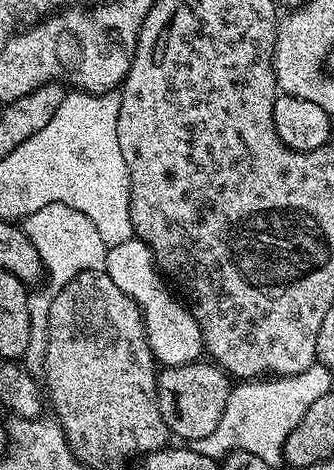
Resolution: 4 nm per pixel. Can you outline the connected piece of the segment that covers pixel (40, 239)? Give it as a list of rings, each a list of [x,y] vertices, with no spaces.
[[[50,203],[46,207],[42,207],[42,211],[34,211],[29,217],[24,218],[22,228],[30,239],[30,243],[34,243],[34,247],[42,259],[46,282],[48,281],[45,289],[36,287],[29,292],[30,343],[22,358],[22,364],[29,373],[40,375],[43,374],[46,363],[50,307],[56,298],[56,292],[66,283],[70,283],[70,279],[74,279],[79,273],[95,273],[103,270],[109,246],[104,244],[102,235],[98,235],[98,227],[94,227],[94,223],[90,223],[90,219],[86,219],[86,215],[66,207],[62,203]]]

